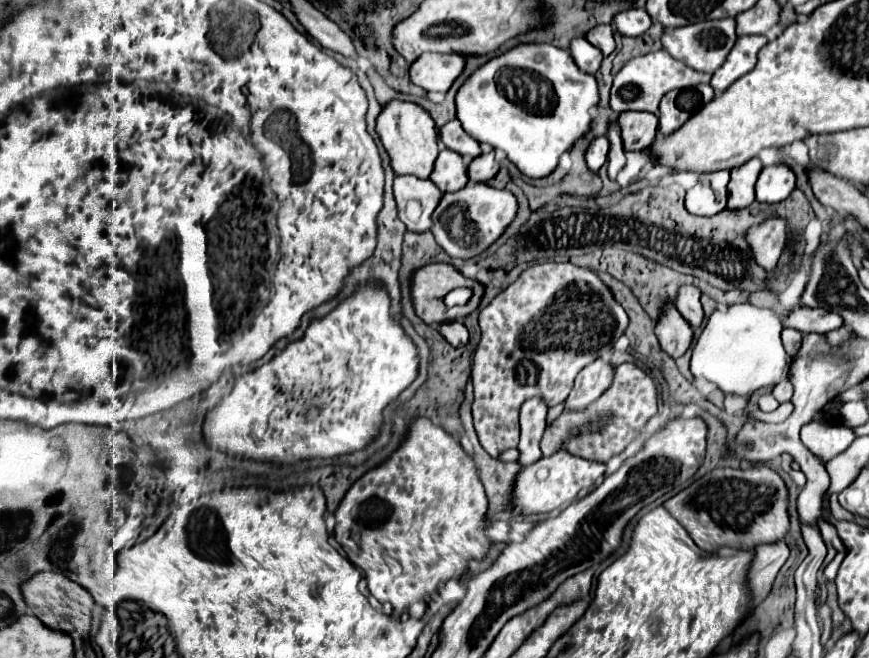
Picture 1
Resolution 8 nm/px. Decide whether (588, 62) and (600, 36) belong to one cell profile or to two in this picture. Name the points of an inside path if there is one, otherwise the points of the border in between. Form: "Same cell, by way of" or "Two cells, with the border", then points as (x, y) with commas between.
Two cells, with the border (585, 38), (587, 39), (587, 41), (589, 41), (589, 43), (592, 46), (598, 47), (601, 50), (601, 53), (603, 53), (604, 57)

